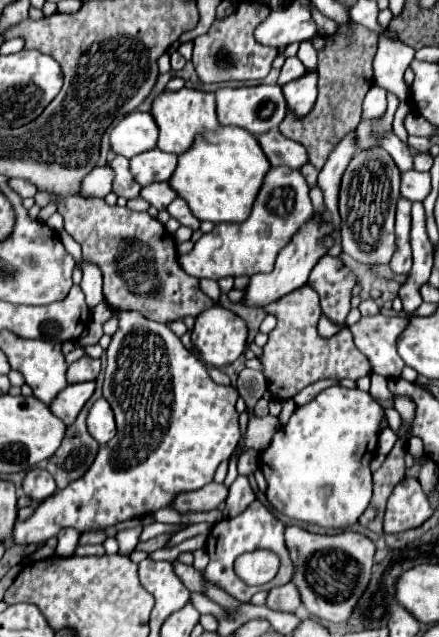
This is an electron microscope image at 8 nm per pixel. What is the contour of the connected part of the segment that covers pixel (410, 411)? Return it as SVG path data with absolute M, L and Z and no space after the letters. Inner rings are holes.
M399 396L394 398L394 407L405 424L412 423L415 417L415 403L409 397Z

